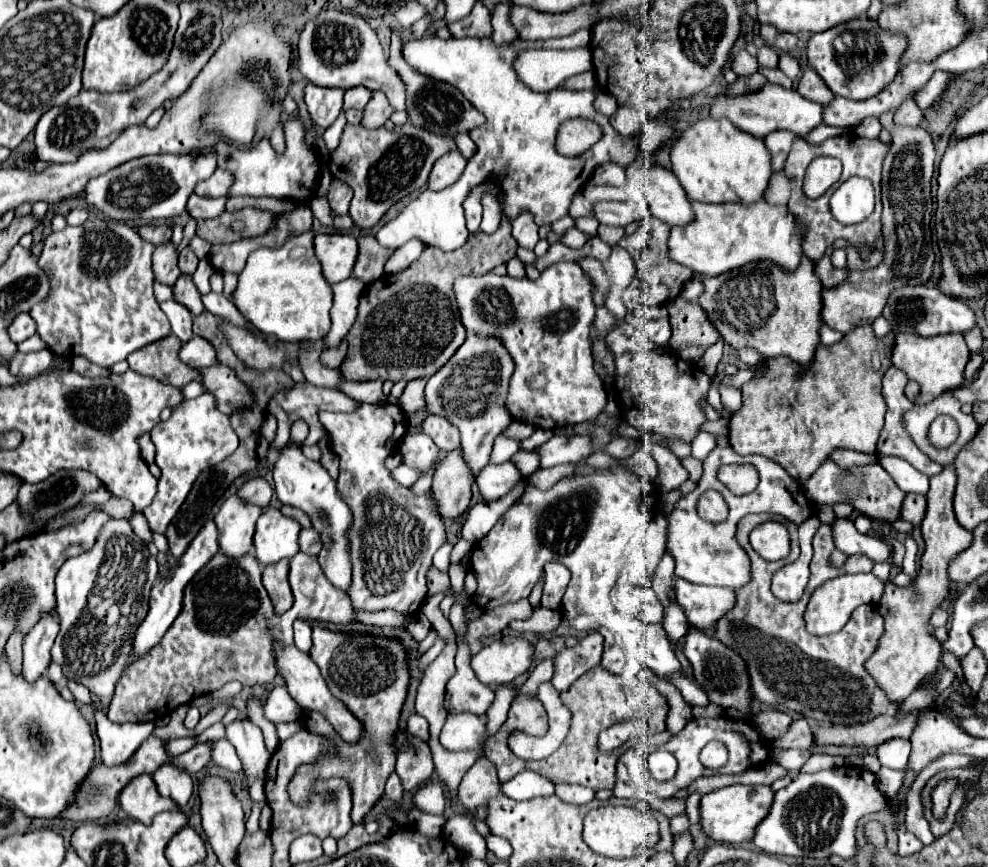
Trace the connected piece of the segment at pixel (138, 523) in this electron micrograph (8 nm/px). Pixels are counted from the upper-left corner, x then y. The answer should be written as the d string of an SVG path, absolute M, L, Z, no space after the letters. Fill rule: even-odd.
M138 512L134 518L132 518L132 528L134 528L134 532L136 532L136 536L140 536L142 540L146 540L146 544L148 544L148 548L150 548L150 552L152 554L158 554L158 548L154 546L154 542L152 542L152 532L150 532L150 526L148 526L148 520L144 518L144 514L142 512Z

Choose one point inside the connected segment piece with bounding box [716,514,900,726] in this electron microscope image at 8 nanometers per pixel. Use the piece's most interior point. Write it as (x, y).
(824, 679)

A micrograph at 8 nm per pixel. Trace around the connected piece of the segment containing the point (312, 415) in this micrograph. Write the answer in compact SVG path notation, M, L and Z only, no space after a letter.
M310 382L296 384L296 388L292 388L292 392L288 392L288 396L276 396L276 400L272 400L272 404L268 404L268 412L272 416L276 416L276 420L278 420L278 434L276 434L274 442L272 442L272 448L280 450L290 442L290 426L298 418L304 418L304 421L309 426L309 435L303 445L318 446L319 441L326 435L326 431L318 419L318 406L326 406L328 412L354 412L354 410L360 408L360 402L346 396L344 392L330 390L330 388L318 388L318 386L312 386Z

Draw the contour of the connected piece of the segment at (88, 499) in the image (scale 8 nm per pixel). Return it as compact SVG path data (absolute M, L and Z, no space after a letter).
M102 485L97 491L86 495L82 499L82 504L104 504L111 496L112 494Z

